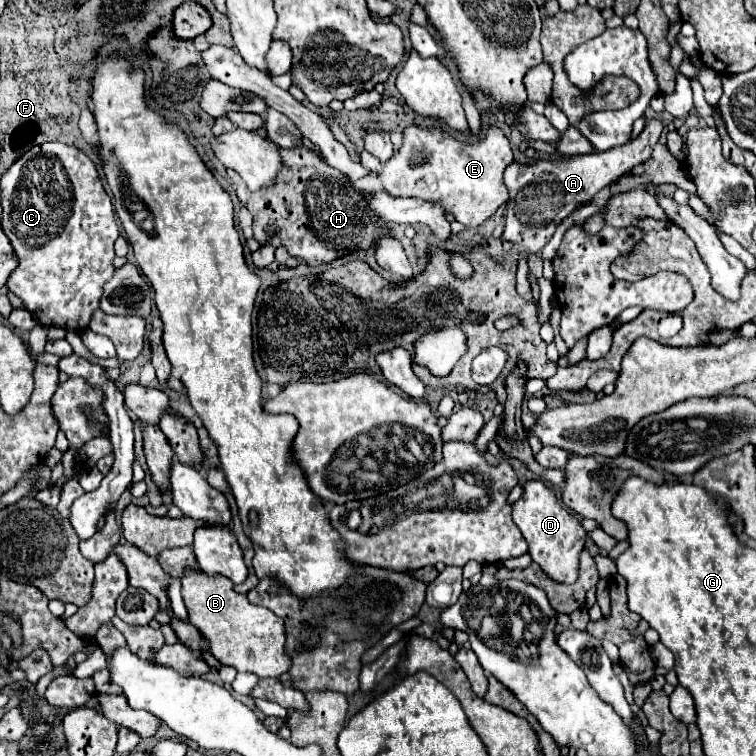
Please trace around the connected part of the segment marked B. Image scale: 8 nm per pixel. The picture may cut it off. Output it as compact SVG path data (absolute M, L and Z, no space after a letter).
M195 568L185 570L179 580L189 622L207 640L207 648L219 664L233 666L239 672L253 672L259 678L277 678L289 670L289 658L283 652L285 628L277 614L251 604L247 596L237 594L233 582L221 574L209 576Z

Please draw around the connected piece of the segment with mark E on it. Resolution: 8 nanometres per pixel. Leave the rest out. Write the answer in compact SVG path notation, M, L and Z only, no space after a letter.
M409 126L403 134L403 146L393 158L383 164L379 182L391 196L421 198L437 202L445 212L451 212L465 226L479 226L507 202L503 172L513 162L513 150L507 136L499 128L489 128L471 142L457 140L443 130L421 130Z

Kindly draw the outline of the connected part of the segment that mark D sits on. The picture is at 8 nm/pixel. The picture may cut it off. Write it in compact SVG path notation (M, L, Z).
M527 480L523 484L523 496L513 504L513 522L527 540L533 562L537 562L549 578L563 584L573 584L577 580L577 558L585 548L587 532L579 518L565 508L547 484L541 480Z

